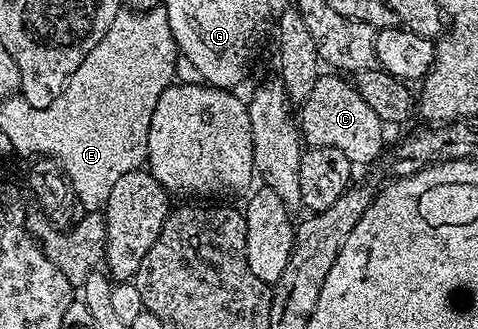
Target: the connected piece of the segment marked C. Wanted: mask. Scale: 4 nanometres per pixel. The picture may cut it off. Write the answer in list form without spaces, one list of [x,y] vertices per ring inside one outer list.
[[[334,71],[323,72],[316,79],[316,87],[312,87],[312,95],[301,102],[300,109],[300,133],[307,146],[336,147],[336,151],[348,155],[354,167],[370,165],[381,155],[384,123],[380,115],[368,107],[353,80]]]

